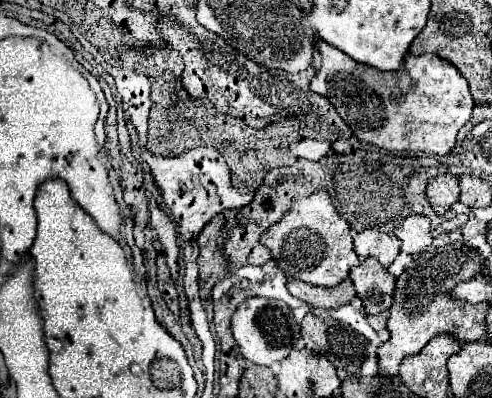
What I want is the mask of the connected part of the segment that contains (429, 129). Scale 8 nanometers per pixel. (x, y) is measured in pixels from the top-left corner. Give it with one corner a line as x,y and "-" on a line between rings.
318,41
322,67
310,83
314,93
324,95
350,125
362,143
376,145
386,151
424,151
432,155
448,155
456,143
458,131
472,117
474,101
468,81
458,69
434,55
406,55
402,71
378,71
356,63
352,57

